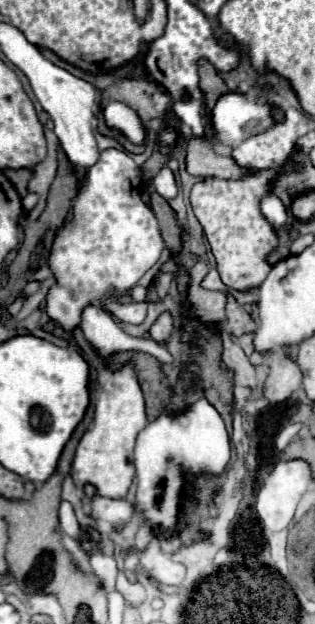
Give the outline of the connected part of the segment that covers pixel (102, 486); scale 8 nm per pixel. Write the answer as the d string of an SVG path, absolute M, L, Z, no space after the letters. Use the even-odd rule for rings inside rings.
M131 362L123 364L119 370L113 370L108 374L106 381L98 384L96 390L90 388L90 398L95 398L91 401L94 403L93 422L89 424L87 432L83 434L77 446L71 476L77 488L91 482L101 496L123 498L127 496L127 490L135 476L135 466L133 466L135 438L147 424L145 400L133 364Z

